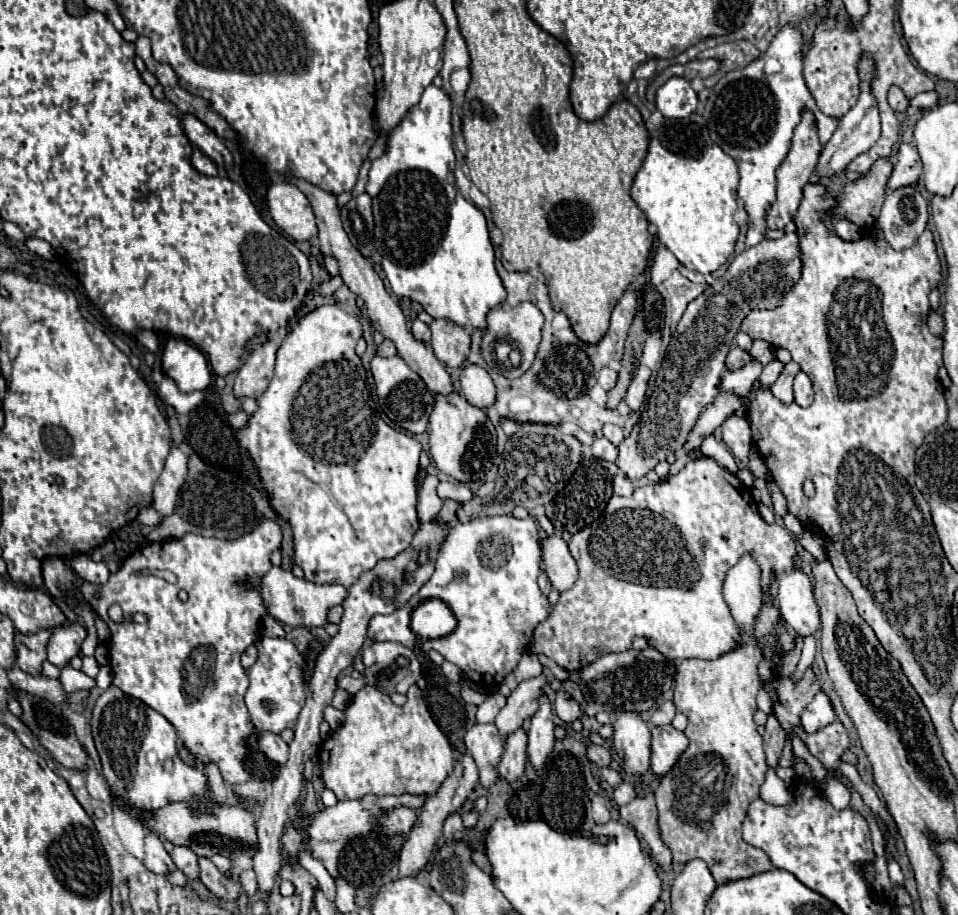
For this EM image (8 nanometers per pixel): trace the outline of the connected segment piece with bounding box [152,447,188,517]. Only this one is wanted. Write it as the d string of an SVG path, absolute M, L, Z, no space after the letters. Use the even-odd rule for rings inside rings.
M172 447L172 451L170 451L170 455L166 459L166 465L164 465L160 477L154 483L154 501L152 501L152 507L162 517L170 515L174 511L178 491L180 491L184 479L186 479L186 473L188 473L186 463L188 463L186 455L178 447Z

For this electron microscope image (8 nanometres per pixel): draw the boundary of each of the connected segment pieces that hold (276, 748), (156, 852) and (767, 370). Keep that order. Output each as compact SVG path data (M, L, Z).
M260 733L258 747L266 753L266 757L278 765L284 765L288 759L288 745L276 733Z
M148 835L144 841L146 841L146 847L144 847L146 855L142 859L144 867L150 869L152 873L158 873L158 875L172 873L176 869L176 865L172 861L172 857L166 853L162 841L156 835Z
M774 358L774 361L771 361L768 364L768 367L764 367L762 373L754 382L753 387L762 387L762 389L770 388L771 385L779 377L781 371L783 370L783 363Z

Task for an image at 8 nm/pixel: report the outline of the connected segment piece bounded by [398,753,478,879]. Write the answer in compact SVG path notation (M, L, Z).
M466 753L456 763L452 775L442 783L438 793L432 799L428 799L424 803L424 807L420 809L420 815L416 819L416 827L412 827L412 831L410 831L410 835L408 835L408 839L406 839L404 847L402 847L402 853L400 853L400 865L398 865L398 877L400 879L402 877L418 877L422 873L422 869L426 867L426 863L428 863L428 859L432 855L432 849L434 849L438 837L442 837L442 827L444 827L446 817L460 809L460 805L472 793L476 783L478 783L478 769L476 769L474 759Z

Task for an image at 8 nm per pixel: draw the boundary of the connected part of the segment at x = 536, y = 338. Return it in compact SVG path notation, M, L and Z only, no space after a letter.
M524 301L516 307L500 305L486 315L486 321L488 321L488 327L486 327L488 333L492 333L496 339L510 339L522 355L520 367L502 371L502 375L506 375L508 379L514 379L526 373L536 357L536 351L542 339L540 329L542 329L544 317L540 309L530 301Z

